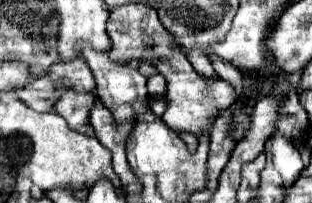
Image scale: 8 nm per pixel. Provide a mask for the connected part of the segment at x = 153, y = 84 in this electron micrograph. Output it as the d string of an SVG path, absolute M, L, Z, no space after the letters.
M161 74L154 75L148 78L147 88L150 95L161 95L166 92L166 80Z

